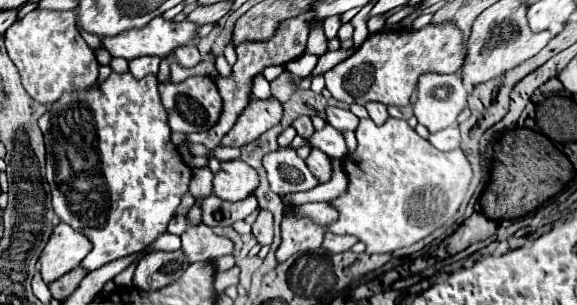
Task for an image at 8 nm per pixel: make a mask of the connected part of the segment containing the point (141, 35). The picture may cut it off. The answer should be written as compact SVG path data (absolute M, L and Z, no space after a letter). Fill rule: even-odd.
M153 18L141 30L125 30L123 34L103 38L103 48L111 56L121 56L125 60L133 60L139 56L169 56L185 42L195 42L199 26L185 20L173 22L165 18Z

